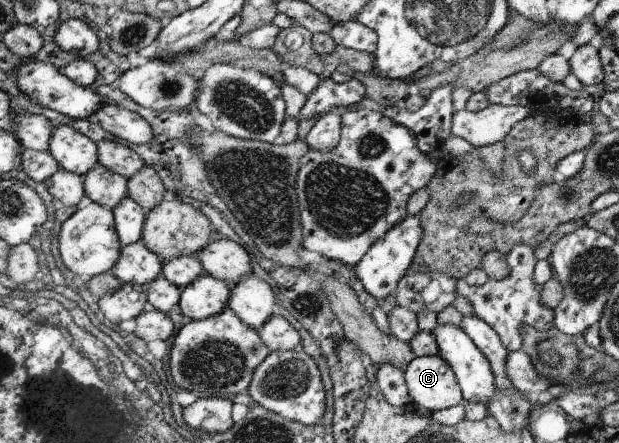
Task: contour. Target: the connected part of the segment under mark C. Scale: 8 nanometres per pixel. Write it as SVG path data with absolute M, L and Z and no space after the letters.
M440 356L415 357L403 370L412 406L424 407L426 411L435 412L464 402L463 395L455 373L446 360Z

